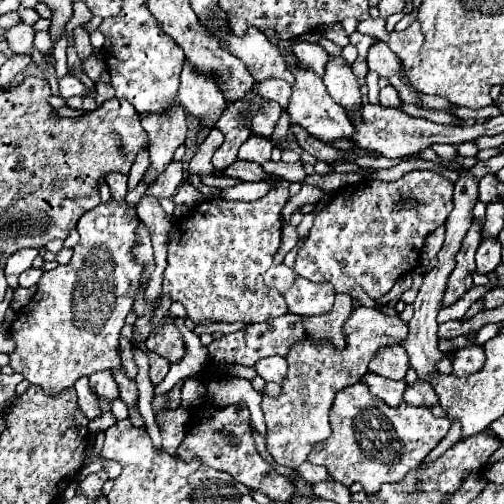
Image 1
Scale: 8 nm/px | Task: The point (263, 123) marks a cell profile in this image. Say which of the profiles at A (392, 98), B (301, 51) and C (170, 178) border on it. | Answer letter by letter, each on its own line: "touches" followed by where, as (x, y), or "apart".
A: apart
B: apart
C: apart

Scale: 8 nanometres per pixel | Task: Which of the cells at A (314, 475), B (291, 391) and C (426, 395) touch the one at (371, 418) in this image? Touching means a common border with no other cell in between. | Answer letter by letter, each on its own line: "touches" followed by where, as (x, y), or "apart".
A: touches (320, 466)
B: touches (328, 417)
C: touches (416, 405)

